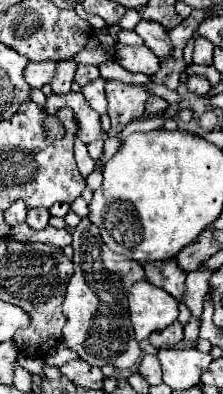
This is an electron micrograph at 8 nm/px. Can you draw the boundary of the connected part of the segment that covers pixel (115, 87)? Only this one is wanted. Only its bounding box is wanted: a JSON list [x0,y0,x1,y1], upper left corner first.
[106,80,148,136]

